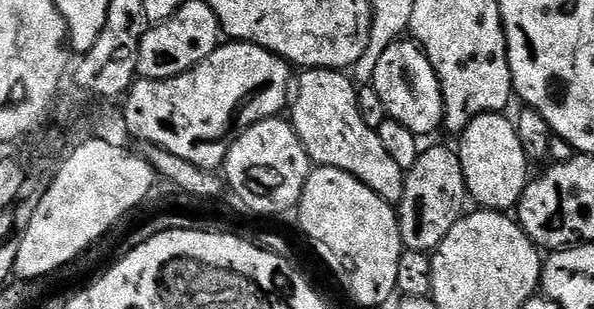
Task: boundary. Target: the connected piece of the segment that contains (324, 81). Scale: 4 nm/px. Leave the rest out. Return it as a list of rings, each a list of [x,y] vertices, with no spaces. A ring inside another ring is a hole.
[[[327,67],[300,70],[289,103],[289,122],[297,137],[301,137],[312,164],[341,169],[369,185],[381,201],[397,205],[405,193],[406,174],[381,146],[378,130],[361,121],[358,96],[356,84],[343,71],[330,71]]]

